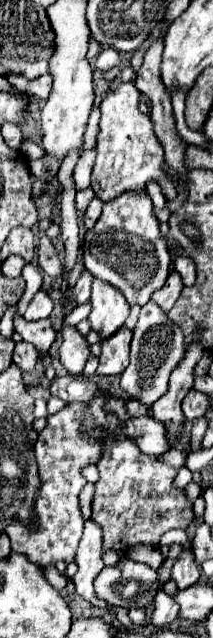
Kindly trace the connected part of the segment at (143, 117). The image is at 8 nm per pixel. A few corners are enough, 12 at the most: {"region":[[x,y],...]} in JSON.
{"region":[[122,83],[102,103],[92,189],[112,201],[174,177],[140,91]]}

